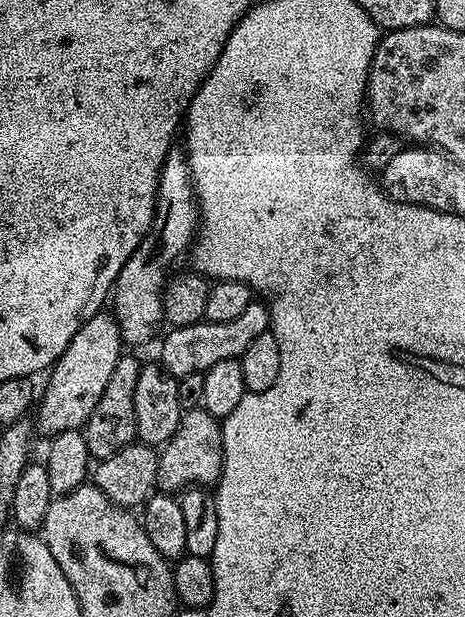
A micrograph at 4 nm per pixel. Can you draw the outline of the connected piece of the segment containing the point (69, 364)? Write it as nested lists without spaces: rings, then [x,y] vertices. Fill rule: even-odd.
[[[103,310],[88,318],[84,326],[76,330],[72,342],[68,342],[68,350],[64,350],[54,367],[49,369],[50,381],[43,392],[41,389],[36,404],[37,431],[53,434],[85,429],[88,418],[92,418],[92,410],[96,410],[96,402],[100,402],[100,394],[104,394],[108,386],[116,362],[123,355],[122,331],[113,315]]]

